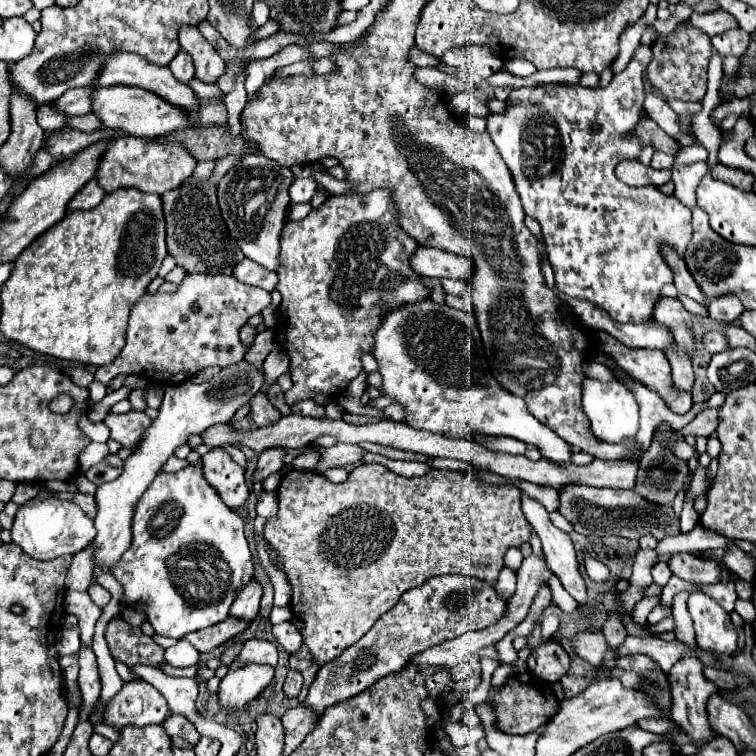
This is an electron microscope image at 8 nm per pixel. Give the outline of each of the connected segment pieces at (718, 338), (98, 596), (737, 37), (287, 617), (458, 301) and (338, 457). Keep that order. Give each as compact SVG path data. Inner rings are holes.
M712 330L712 332L706 332L706 336L704 336L704 348L706 348L710 354L716 354L716 352L726 350L728 346L726 346L724 336L722 336L720 332Z
M97 582L92 583L87 592L91 600L101 609L111 600L111 594Z
M732 28L732 30L722 32L712 38L712 44L722 58L734 56L738 60L738 70L740 70L740 60L744 58L744 52L748 52L750 42L752 42L750 34L744 32L742 28Z
M273 607L269 620L272 625L280 624L285 621L291 621L294 614L289 607Z
M446 294L446 304L448 306L454 306L454 308L460 308L460 310L466 310L466 312L474 312L472 308L472 300L470 298L464 298L464 296L452 296L452 294Z
M338 442L334 448L322 450L322 458L318 462L316 472L326 472L328 468L344 466L344 464L356 464L356 462L362 462L362 448L356 444Z

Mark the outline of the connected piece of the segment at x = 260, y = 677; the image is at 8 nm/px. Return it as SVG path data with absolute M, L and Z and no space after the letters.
M232 662L218 688L218 704L222 712L230 716L242 716L248 710L250 702L256 700L272 682L272 676L272 666Z

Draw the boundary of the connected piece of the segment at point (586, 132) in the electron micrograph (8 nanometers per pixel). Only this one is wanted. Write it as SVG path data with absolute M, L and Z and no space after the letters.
M638 46L626 70L616 74L606 88L584 88L580 84L514 88L504 102L506 110L488 116L488 134L512 172L524 212L542 226L556 290L570 298L592 302L616 322L642 322L652 316L662 286L674 278L674 272L662 256L662 246L670 244L684 260L688 240L692 240L692 212L686 206L674 196L664 196L656 186L630 188L614 174L614 168L624 160L640 162L642 142L634 130L642 120L644 72L650 60L650 48Z

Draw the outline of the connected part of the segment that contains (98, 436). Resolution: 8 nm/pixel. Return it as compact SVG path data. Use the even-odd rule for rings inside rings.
M79 421L78 425L92 442L106 442L110 438L110 430L102 422Z

